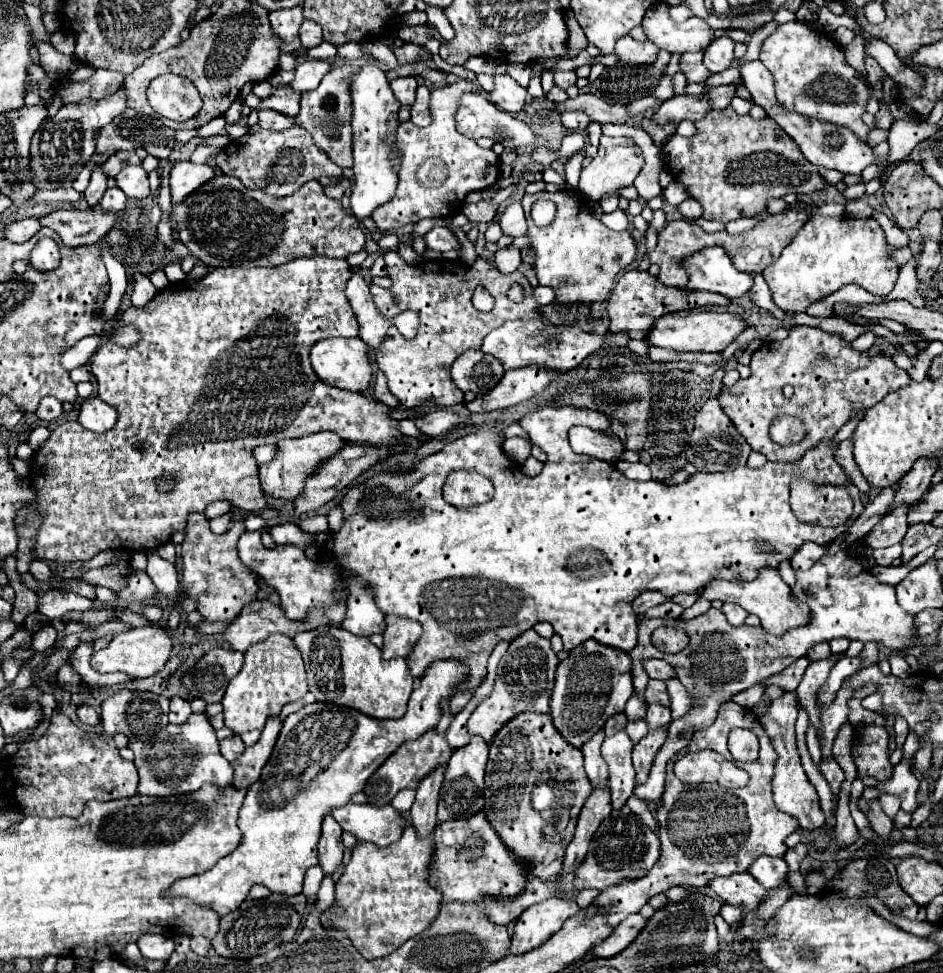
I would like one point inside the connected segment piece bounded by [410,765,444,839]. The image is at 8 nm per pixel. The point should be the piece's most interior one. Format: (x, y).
(423, 813)

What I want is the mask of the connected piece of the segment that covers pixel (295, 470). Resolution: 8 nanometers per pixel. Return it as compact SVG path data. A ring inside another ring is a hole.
M324 431L316 433L316 435L306 435L302 439L280 439L274 461L270 461L270 463L266 463L266 465L260 467L262 491L266 495L270 495L270 497L294 501L298 495L302 495L306 479L310 475L314 475L314 471L326 459L338 455L338 451L342 451L344 445L346 445L346 441L342 437L338 437L336 433L324 433Z

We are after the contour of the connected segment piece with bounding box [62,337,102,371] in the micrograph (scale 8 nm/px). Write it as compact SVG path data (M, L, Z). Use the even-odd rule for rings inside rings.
M86 337L86 339L80 339L70 351L66 351L62 355L62 365L70 371L70 369L76 369L76 367L84 367L90 359L90 355L98 349L98 343L102 341L102 337Z

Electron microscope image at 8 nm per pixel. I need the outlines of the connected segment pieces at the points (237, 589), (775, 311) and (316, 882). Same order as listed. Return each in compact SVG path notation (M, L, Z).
M190 513L188 527L184 531L182 541L182 577L184 587L188 589L188 597L198 601L198 611L206 621L230 621L256 599L260 589L258 575L248 569L240 557L236 543L240 535L246 531L244 521L236 521L230 531L224 535L214 535L208 527L208 519L200 513Z
M758 275L758 277L754 279L754 287L750 289L750 299L752 299L760 309L772 313L776 319L784 319L784 311L780 311L780 309L776 307L776 303L772 303L772 293L770 293L768 289L770 289L770 287L768 287L768 283L764 281L764 277Z
M312 867L310 873L306 873L306 879L304 879L304 895L310 899L318 893L318 887L320 887L320 881L322 881L324 873L320 867Z

